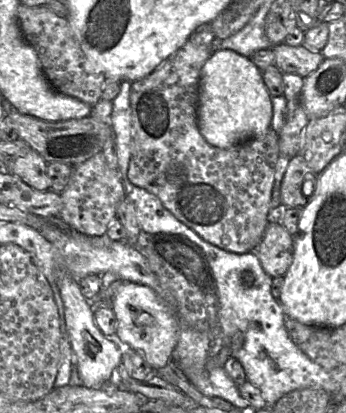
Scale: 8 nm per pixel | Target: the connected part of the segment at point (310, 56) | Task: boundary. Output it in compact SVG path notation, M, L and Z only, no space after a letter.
M281 43L271 47L275 55L275 63L282 73L293 73L306 78L313 73L325 59L317 50L310 50L303 44L289 46Z

